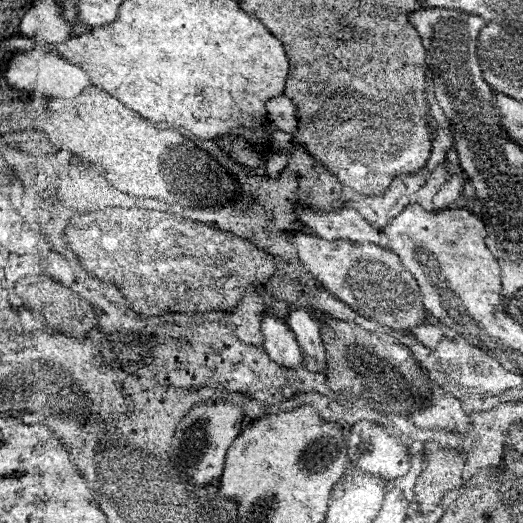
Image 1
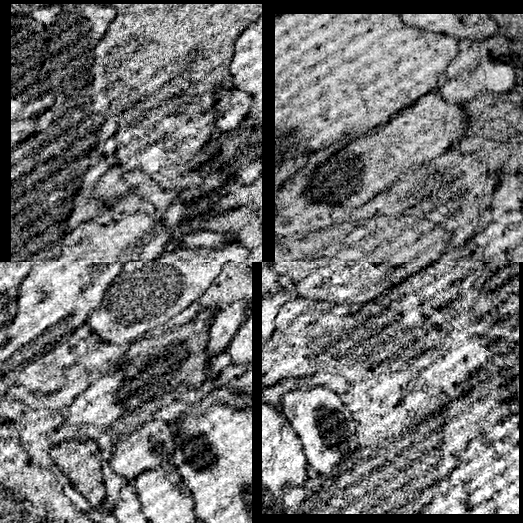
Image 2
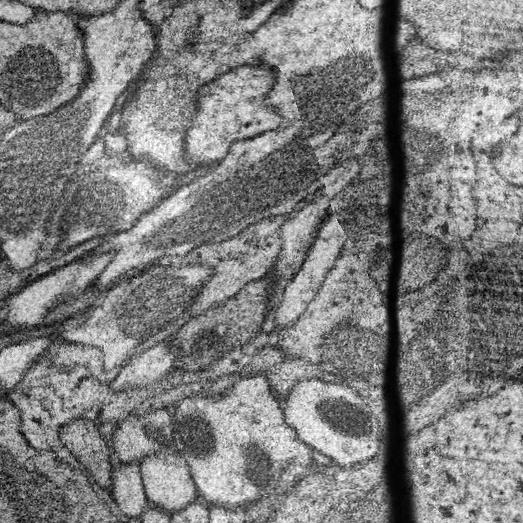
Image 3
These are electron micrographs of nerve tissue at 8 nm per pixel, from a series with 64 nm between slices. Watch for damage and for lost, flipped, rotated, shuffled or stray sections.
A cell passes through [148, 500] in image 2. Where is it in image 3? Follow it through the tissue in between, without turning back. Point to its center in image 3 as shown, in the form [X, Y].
[166, 478]

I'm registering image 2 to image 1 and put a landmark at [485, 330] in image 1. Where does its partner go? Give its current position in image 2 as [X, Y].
[40, 337]

